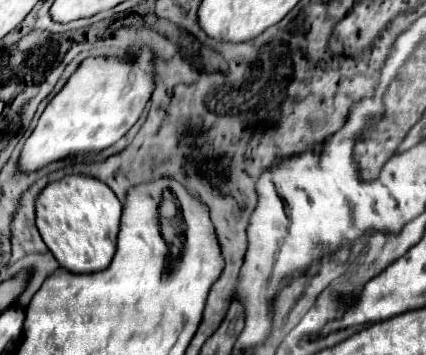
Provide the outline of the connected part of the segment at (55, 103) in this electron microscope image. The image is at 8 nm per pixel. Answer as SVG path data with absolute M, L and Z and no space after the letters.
M143 51L137 63L121 59L85 59L65 87L47 103L33 133L27 137L17 169L33 173L71 155L99 153L117 143L139 119L153 91L151 53Z

